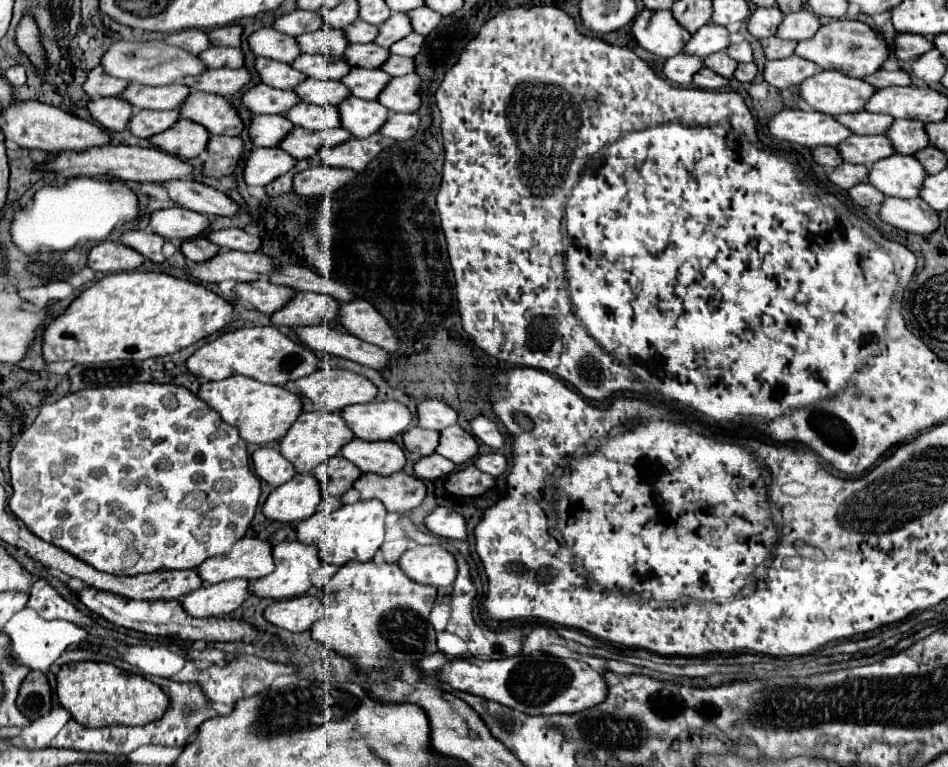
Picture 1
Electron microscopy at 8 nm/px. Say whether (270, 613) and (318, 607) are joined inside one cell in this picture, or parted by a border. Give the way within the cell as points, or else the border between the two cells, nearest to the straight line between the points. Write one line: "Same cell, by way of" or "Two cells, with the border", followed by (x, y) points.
Same cell, by way of (294, 614)

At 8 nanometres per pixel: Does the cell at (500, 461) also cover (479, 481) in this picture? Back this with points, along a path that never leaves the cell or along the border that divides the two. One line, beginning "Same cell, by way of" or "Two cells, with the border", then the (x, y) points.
Two cells, with the border (474, 463), (479, 470), (482, 470), (483, 472), (486, 472), (487, 474), (491, 474), (491, 476), (496, 477)

